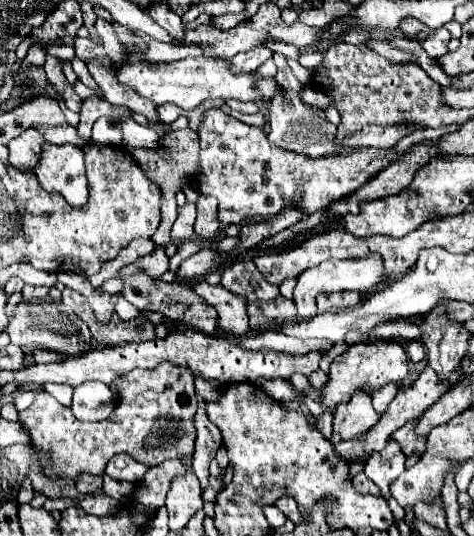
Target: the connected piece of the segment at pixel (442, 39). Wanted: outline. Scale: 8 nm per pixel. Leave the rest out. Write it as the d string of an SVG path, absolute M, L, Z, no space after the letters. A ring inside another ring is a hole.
M440 27L433 34L428 34L427 39L423 41L423 49L431 55L431 57L441 57L447 53L447 43L449 43L451 35L445 27Z

